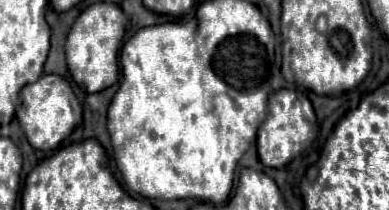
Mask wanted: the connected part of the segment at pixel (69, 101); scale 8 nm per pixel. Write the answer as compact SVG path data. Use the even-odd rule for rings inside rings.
M43 75L39 81L29 83L19 91L17 120L33 149L41 149L41 151L57 149L59 143L65 137L69 137L71 131L81 123L81 117L83 117L81 105L67 79L61 75ZM23 117L25 117L25 125L23 125Z

